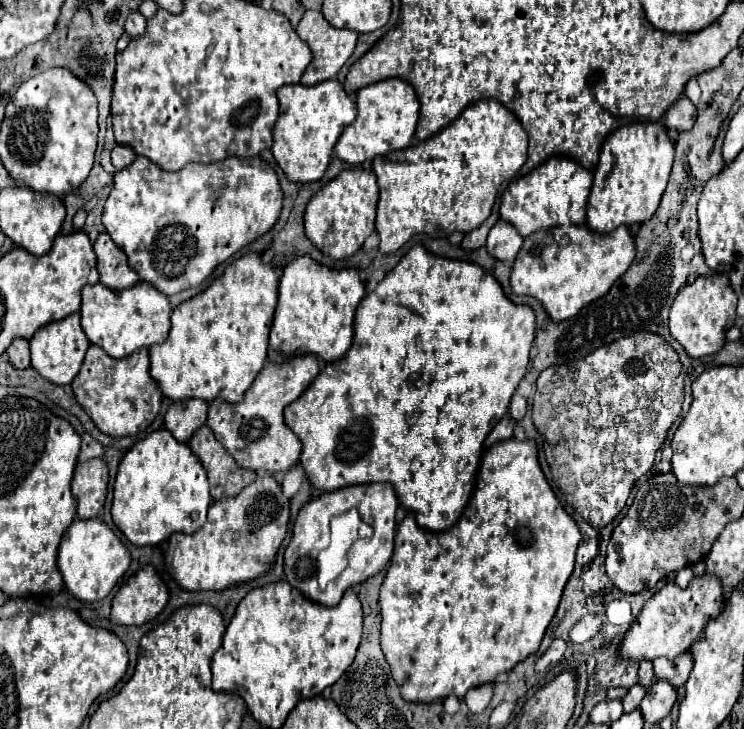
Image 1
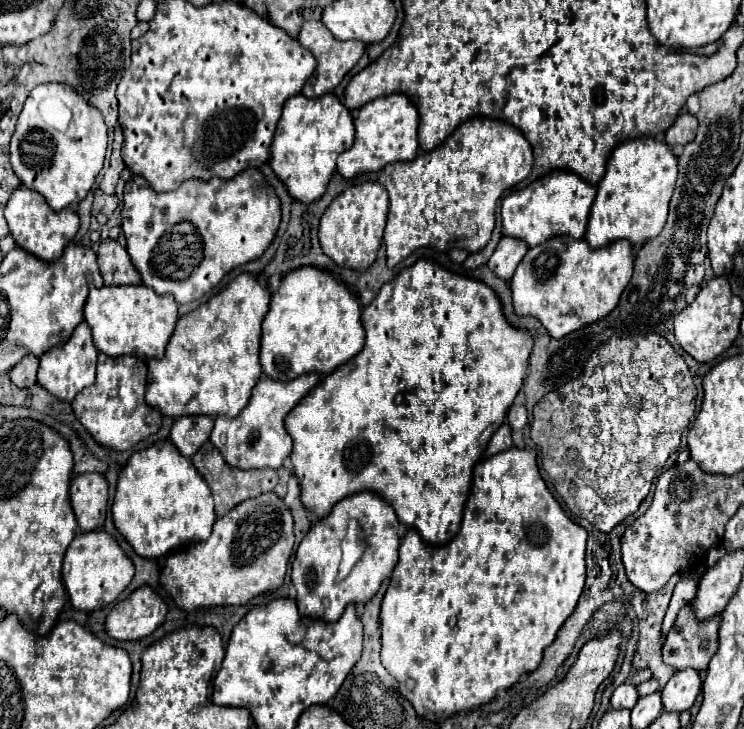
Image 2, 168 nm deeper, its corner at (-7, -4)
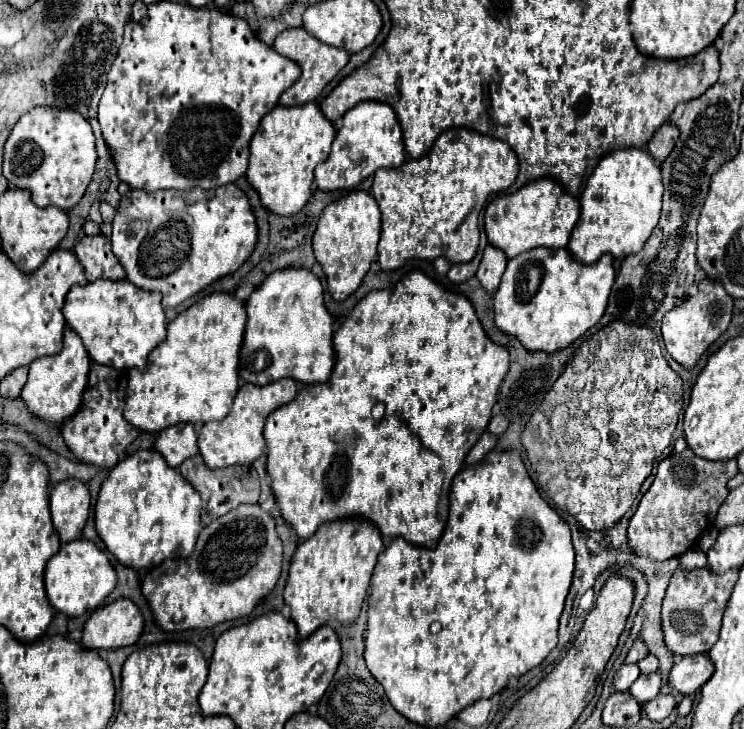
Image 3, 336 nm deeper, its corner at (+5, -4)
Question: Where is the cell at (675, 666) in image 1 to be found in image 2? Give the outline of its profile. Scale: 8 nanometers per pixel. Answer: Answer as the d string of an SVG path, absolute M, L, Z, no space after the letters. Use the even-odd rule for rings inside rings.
M682 606L662 646L662 658L676 670L696 668L704 672L718 648L720 614L712 620L692 620L692 608Z

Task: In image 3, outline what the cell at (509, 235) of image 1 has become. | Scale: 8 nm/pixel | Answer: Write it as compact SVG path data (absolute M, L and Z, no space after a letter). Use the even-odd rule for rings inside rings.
M486 246L484 256L482 256L482 262L480 262L478 272L476 272L480 284L484 286L486 292L490 292L490 294L496 292L496 288L500 284L500 278L504 274L506 262L508 262L508 258L506 258L506 254L500 248Z

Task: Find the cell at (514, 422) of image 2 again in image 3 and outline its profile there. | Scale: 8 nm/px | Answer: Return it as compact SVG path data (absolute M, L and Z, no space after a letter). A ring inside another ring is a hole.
M496 414L488 424L488 432L496 434L496 436L500 436L506 428L508 428L508 418L504 414Z

